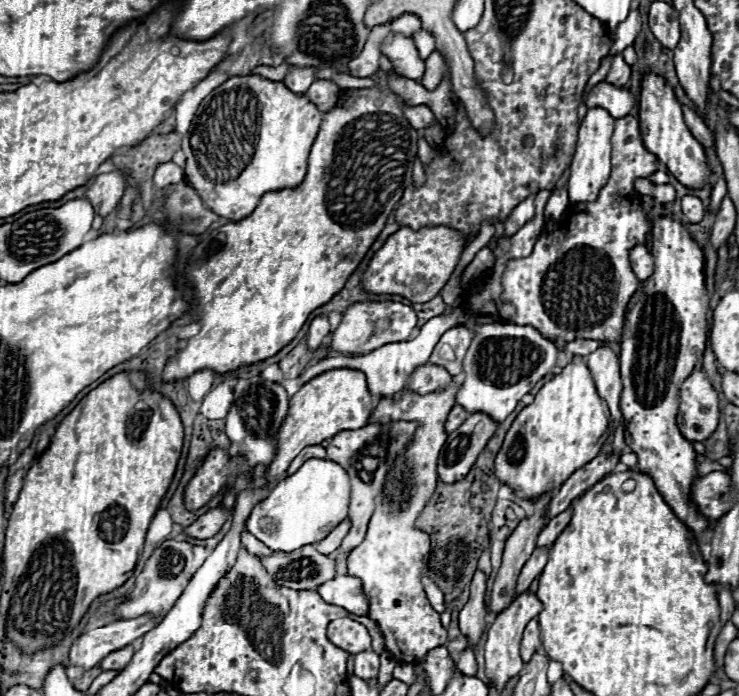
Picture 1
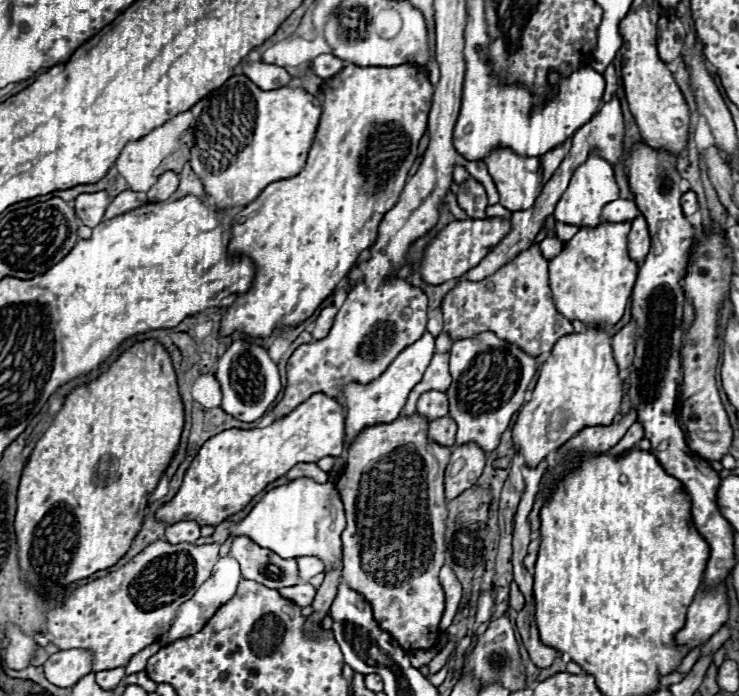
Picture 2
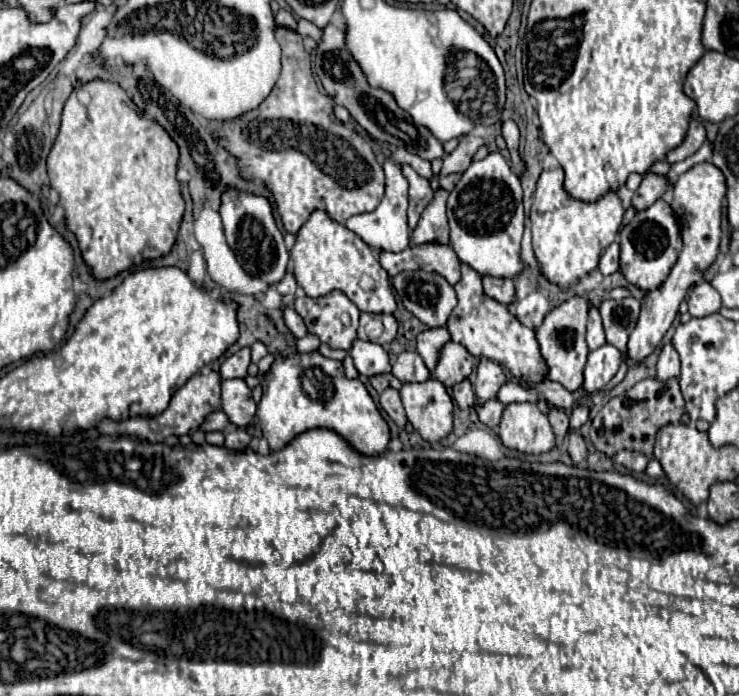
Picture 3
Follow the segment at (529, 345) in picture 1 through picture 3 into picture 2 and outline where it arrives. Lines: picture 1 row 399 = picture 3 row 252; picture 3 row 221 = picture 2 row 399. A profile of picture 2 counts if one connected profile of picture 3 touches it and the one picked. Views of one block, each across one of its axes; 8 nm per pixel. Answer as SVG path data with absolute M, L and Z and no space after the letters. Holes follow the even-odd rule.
M480 334L478 338L454 342L450 352L452 386L446 392L450 400L450 418L458 424L454 444L460 446L474 442L484 452L496 450L514 412L524 404L524 392L536 366L536 358L504 340L498 340L494 334Z

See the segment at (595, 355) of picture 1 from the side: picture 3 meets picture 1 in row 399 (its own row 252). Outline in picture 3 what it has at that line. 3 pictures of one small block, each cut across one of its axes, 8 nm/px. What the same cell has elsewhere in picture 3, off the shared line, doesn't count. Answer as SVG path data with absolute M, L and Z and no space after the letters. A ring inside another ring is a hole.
M614 242L614 246L608 246L604 250L604 254L600 256L600 264L598 264L598 272L602 276L610 276L610 274L618 272L618 254L620 254L618 242Z

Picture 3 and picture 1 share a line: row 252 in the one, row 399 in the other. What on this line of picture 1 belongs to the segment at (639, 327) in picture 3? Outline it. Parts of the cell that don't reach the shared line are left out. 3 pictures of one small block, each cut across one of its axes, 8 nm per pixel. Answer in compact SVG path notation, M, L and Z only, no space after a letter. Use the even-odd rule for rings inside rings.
M692 372L684 384L680 386L680 412L678 412L678 428L690 442L706 440L718 426L720 410L718 410L718 394L708 382L706 372Z

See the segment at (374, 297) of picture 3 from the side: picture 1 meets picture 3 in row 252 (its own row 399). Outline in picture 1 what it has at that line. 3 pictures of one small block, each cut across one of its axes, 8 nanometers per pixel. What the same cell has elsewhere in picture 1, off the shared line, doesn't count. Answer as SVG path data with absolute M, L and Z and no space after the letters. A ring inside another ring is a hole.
M336 368L318 374L308 384L304 384L292 398L288 416L282 422L282 428L278 432L278 452L270 466L256 468L254 478L266 478L272 482L278 474L286 472L292 458L300 454L306 446L316 446L328 438L334 438L342 430L358 430L364 428L372 416L374 410L374 398L368 390L366 376L360 370L352 368Z

